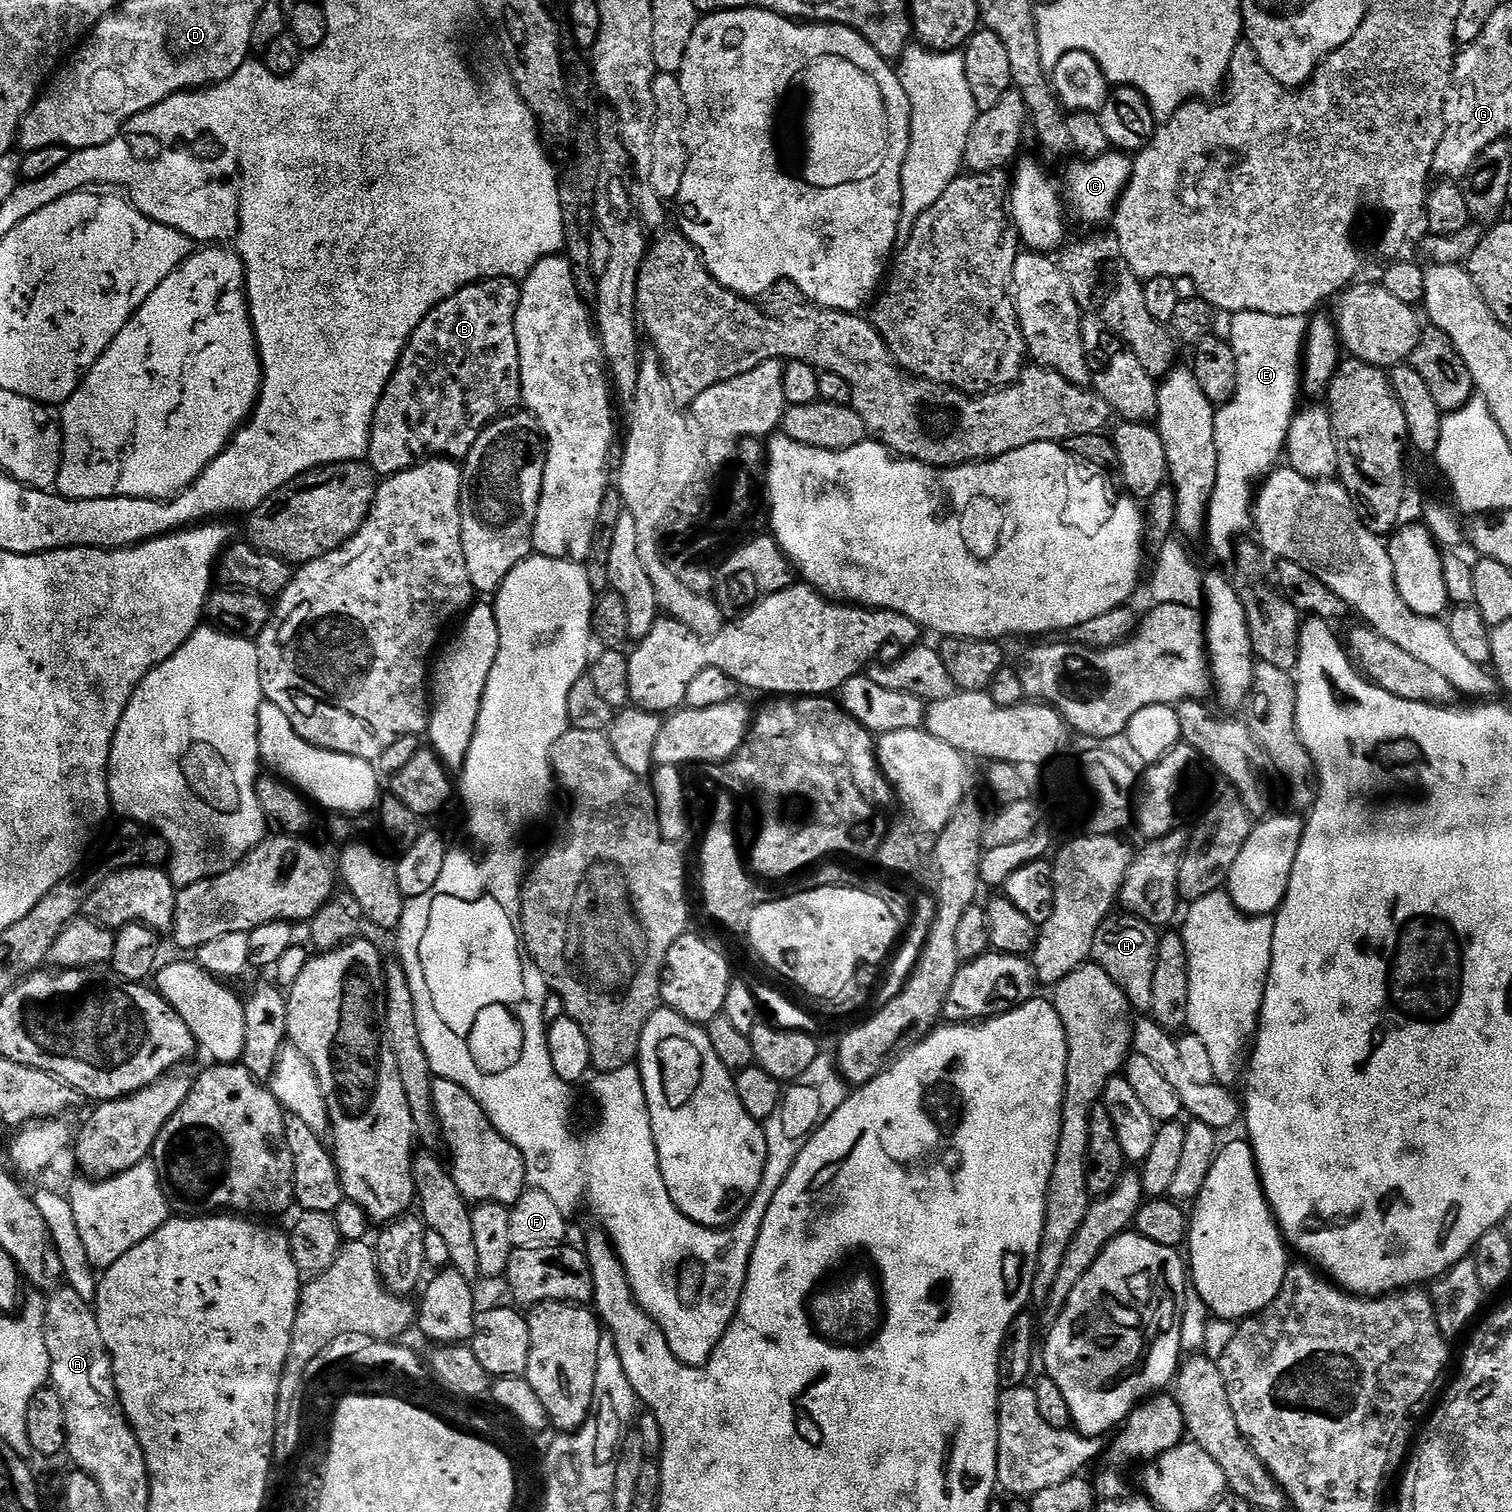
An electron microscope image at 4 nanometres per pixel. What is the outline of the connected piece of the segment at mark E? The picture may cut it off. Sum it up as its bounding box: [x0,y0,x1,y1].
[1205,311,1310,561]

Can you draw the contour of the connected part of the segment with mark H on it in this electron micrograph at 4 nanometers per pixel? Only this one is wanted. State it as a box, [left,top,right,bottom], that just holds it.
[1092,915,1160,1013]

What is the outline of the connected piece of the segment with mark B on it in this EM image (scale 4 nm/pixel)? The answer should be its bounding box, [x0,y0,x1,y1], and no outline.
[367,278,522,478]

